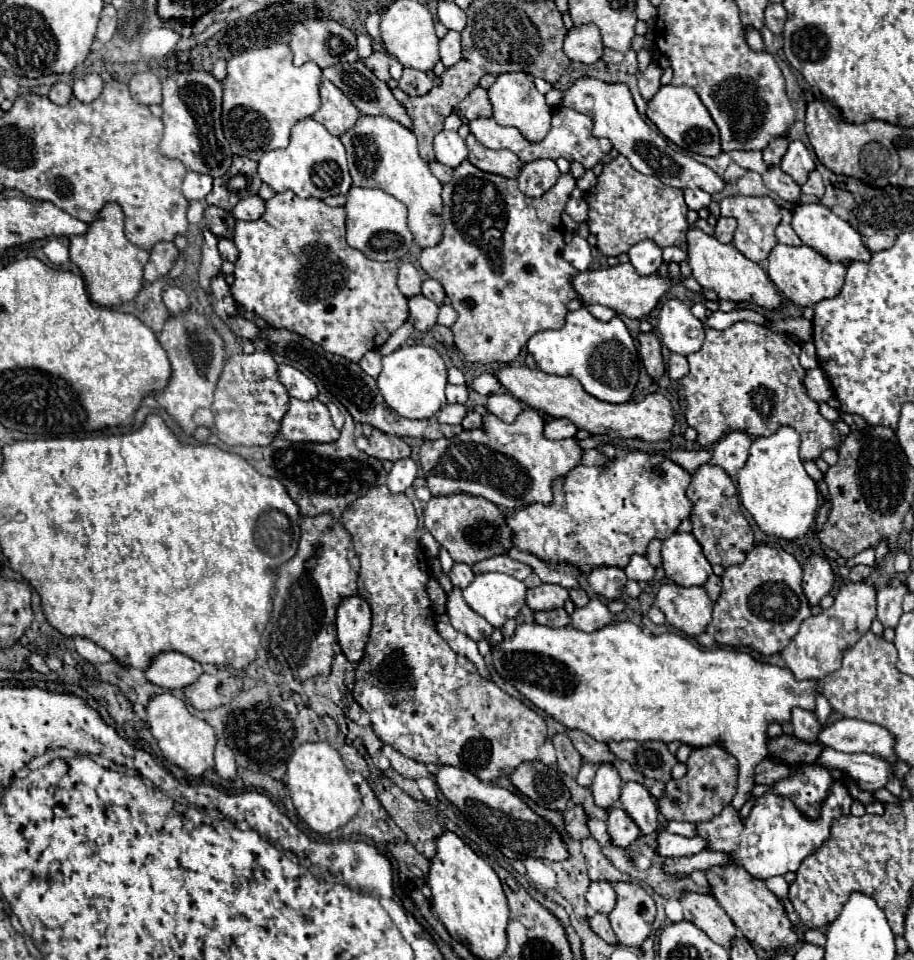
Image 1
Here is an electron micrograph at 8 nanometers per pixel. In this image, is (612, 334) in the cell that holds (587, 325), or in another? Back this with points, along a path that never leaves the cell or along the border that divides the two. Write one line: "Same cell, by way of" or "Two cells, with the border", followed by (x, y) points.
Same cell, by way of (599, 329)

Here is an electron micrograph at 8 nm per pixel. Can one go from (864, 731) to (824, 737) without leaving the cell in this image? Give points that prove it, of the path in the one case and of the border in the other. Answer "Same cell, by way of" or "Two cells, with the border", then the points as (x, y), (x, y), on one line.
Same cell, by way of (845, 726)

